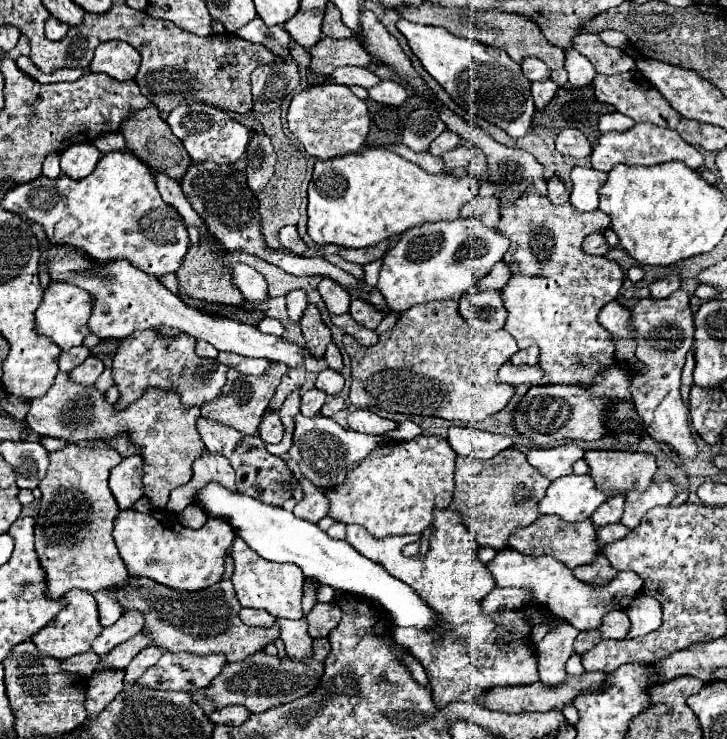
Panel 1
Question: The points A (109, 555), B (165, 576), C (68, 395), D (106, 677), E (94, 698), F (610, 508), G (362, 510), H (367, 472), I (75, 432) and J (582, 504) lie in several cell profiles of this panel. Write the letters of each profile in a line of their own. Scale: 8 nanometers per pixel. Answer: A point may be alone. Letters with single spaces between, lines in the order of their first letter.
A
B
C I
D E
F
G H
J

